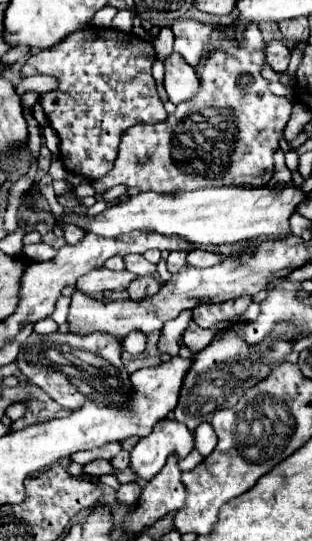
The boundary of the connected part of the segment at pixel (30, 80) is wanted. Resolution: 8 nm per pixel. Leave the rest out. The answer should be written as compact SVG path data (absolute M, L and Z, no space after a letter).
M34 75L34 77L26 77L16 86L16 93L24 93L24 91L36 91L36 93L46 93L48 91L48 83L56 83L58 89L58 81L50 75Z

